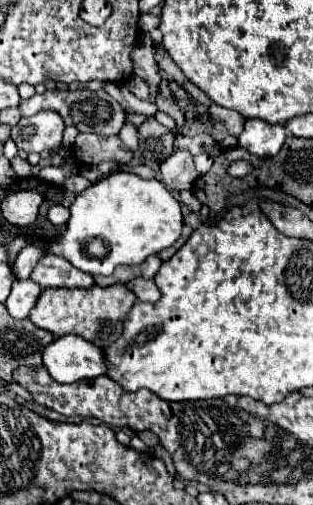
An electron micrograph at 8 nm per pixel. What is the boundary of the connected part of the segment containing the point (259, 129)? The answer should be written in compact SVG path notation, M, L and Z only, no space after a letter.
M258 118L246 120L244 132L238 138L238 144L246 148L254 156L274 156L282 148L286 140L286 132L282 124L268 124Z

